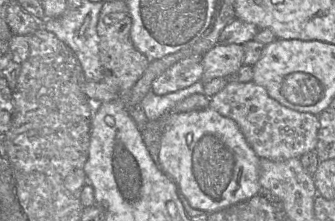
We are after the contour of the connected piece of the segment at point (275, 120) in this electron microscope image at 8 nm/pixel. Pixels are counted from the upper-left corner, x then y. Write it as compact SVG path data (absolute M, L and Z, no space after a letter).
M253 81L230 82L210 98L210 106L224 117L236 122L245 140L259 158L283 161L300 158L315 151L318 141L319 117L312 113L287 108L271 98L266 89Z

